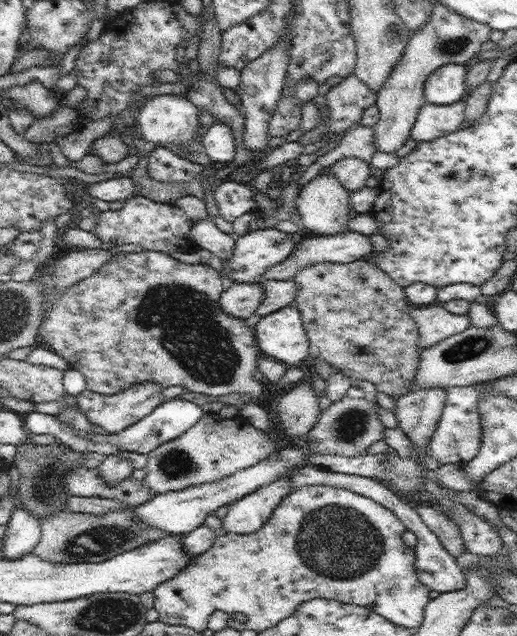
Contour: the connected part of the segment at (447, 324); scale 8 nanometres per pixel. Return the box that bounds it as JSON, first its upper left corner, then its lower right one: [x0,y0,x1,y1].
[410,307,470,351]

